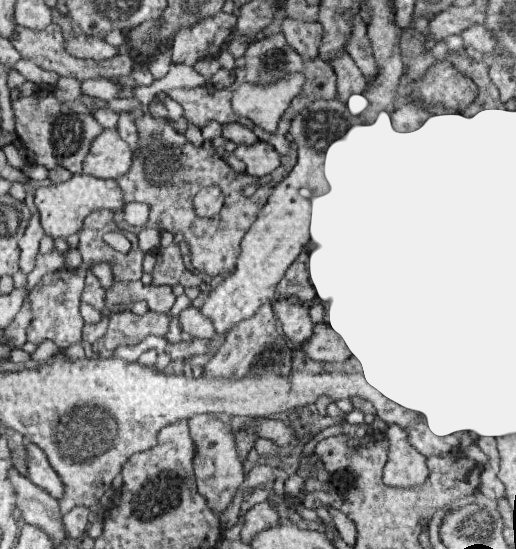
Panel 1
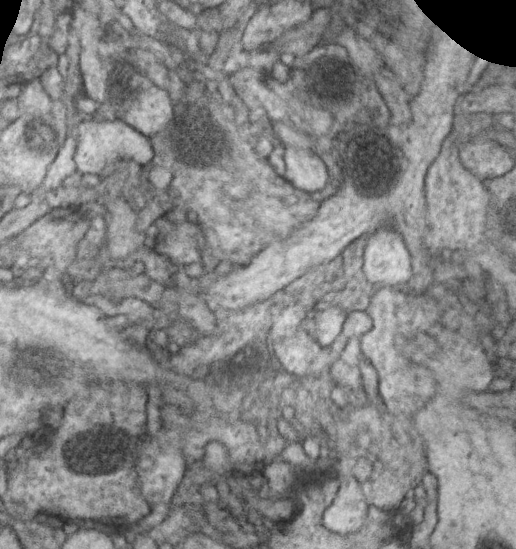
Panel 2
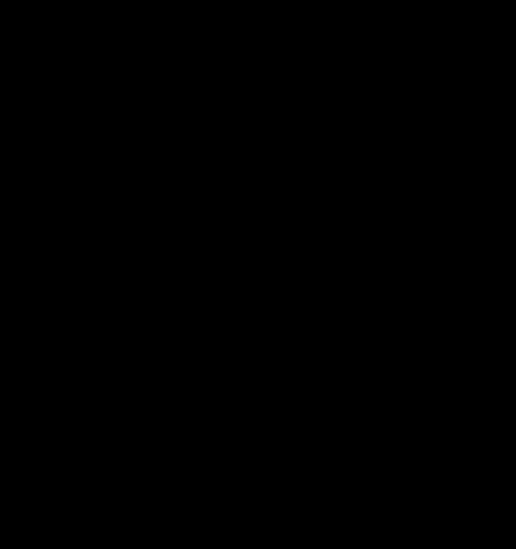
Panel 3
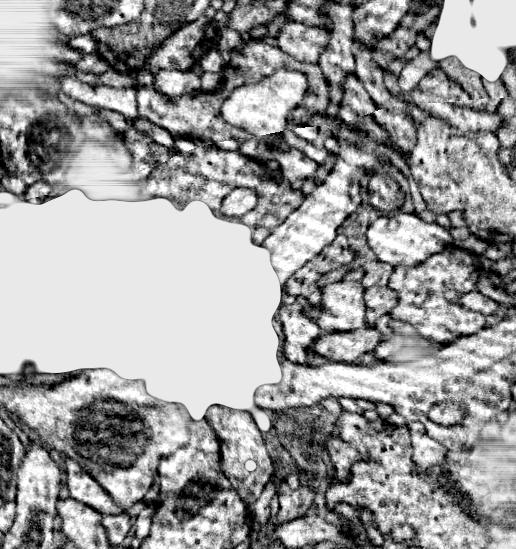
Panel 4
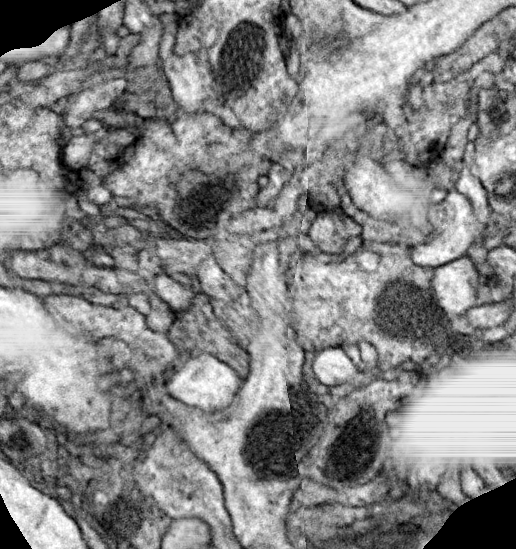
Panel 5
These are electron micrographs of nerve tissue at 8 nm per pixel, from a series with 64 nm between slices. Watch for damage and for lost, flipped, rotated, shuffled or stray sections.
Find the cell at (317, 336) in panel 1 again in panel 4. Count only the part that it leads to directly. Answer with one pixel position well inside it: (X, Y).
(346, 346)

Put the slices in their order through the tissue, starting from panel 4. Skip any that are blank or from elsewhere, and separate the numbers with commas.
4, 1, 2, 5

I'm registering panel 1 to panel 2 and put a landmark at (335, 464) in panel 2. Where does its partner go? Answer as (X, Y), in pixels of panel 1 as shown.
(382, 425)

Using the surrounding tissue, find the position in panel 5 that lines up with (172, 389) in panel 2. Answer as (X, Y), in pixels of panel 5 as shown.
(237, 151)

